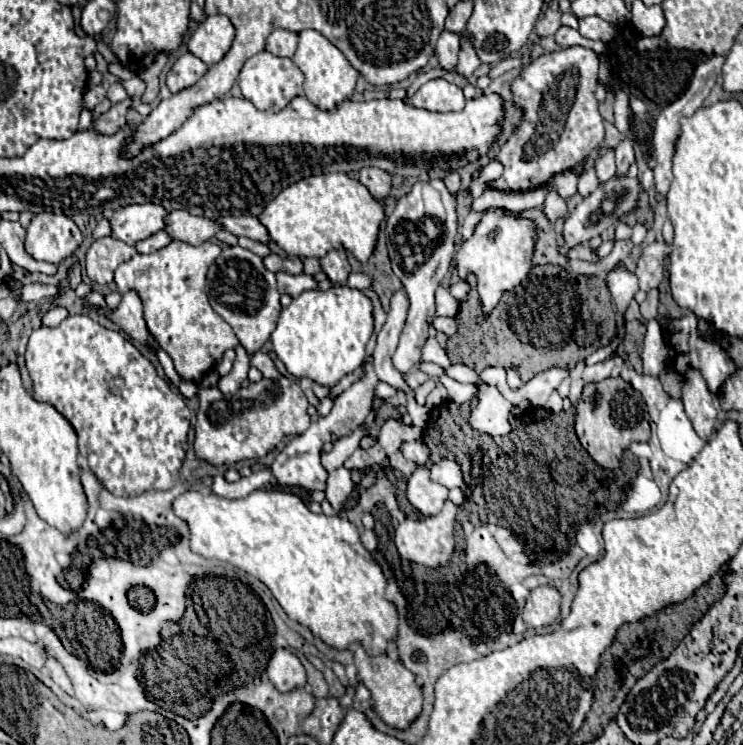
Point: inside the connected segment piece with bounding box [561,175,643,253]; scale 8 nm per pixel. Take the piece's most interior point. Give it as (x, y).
(610, 201)

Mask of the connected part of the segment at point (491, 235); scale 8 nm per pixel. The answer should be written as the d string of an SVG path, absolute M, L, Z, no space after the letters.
M489 207L483 213L479 225L475 227L473 237L467 239L455 253L455 267L459 271L459 277L465 279L469 273L475 273L477 277L477 291L479 301L483 305L483 315L493 311L503 293L511 291L513 287L525 281L533 265L531 263L533 251L535 251L535 223L531 219L505 215L503 209L495 207Z

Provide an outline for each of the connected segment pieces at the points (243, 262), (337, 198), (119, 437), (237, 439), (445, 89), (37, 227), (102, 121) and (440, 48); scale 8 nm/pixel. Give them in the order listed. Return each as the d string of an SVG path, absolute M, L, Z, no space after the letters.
M239 245L225 247L215 265L209 269L207 295L213 311L233 327L249 356L260 351L269 341L281 313L281 303L275 273L265 269L261 257Z
M327 173L327 175L313 175L307 179L301 179L299 183L289 185L283 189L259 215L259 221L267 227L271 239L283 247L289 255L295 257L325 257L329 251L339 249L351 253L359 263L365 263L375 245L377 245L377 235L379 235L379 225L383 221L385 213L383 207L375 201L375 197L369 193L365 185L359 181L351 179L345 173Z
M69 315L57 327L39 327L31 333L25 365L33 381L33 399L51 403L73 425L79 437L79 455L87 459L109 493L135 497L151 489L171 489L177 483L187 451L191 413L125 335L105 329L89 315Z
M287 377L263 379L241 387L233 395L221 393L217 387L201 387L197 391L199 411L195 425L195 457L213 467L233 465L245 459L259 459L273 451L285 437L303 433L309 427L307 399L297 383L289 385Z
M431 79L415 91L411 103L427 111L447 113L447 111L461 111L465 97L461 87L457 87L455 83L449 83L445 79Z
M39 213L27 227L25 249L31 257L47 263L61 263L81 243L79 227L65 215Z
M125 99L123 103L113 105L105 115L101 115L99 119L93 121L91 129L95 133L101 133L101 135L115 135L125 125L125 113L127 113L129 105L131 105L129 99Z
M443 31L437 40L437 55L439 65L447 71L453 71L457 65L457 49L459 49L461 35L451 35L449 31Z

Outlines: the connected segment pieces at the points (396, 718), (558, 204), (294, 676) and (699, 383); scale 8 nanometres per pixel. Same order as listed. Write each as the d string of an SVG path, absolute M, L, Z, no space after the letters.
M355 647L355 667L359 671L361 683L371 691L373 711L393 729L409 729L411 723L419 717L423 707L421 687L415 683L415 675L405 669L403 663L389 659L387 655L369 657L363 647Z
M549 191L547 195L547 201L545 201L545 215L551 219L551 221L557 221L561 217L567 215L567 203L553 191Z
M277 649L267 665L267 677L279 693L289 693L305 685L305 669L289 649Z
M695 369L687 371L681 399L683 399L685 413L695 429L695 433L701 439L711 441L711 437L715 435L717 417L719 417L721 407L719 407L717 395L713 395L707 389L707 383L699 371L695 371Z

